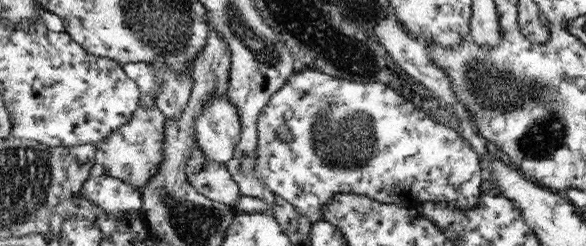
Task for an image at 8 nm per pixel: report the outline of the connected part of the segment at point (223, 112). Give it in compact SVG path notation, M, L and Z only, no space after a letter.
M223 92L203 109L195 121L195 137L207 160L231 161L240 142L243 126L233 100Z

